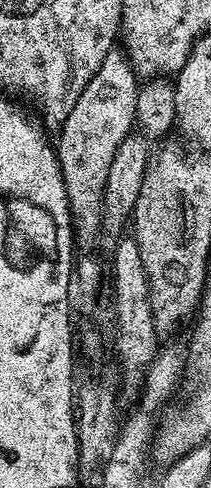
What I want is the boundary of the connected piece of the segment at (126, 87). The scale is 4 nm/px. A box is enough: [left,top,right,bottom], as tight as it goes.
[57,48,140,239]

